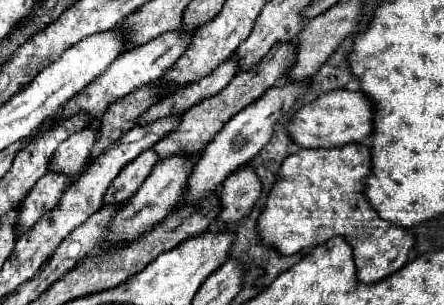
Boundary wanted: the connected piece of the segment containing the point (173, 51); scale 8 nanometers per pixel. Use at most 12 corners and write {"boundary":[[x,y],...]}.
{"boundary":[[192,33],[126,49],[60,113],[102,117],[112,101],[160,79]]}

